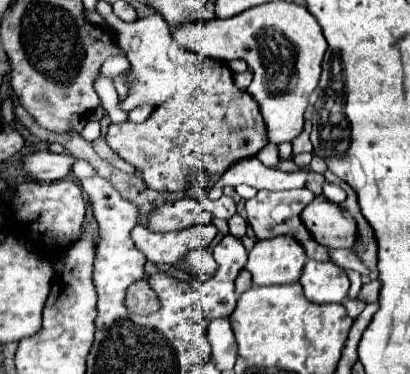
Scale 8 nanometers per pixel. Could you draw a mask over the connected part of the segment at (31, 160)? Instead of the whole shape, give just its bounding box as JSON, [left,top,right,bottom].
[23,151,77,183]

